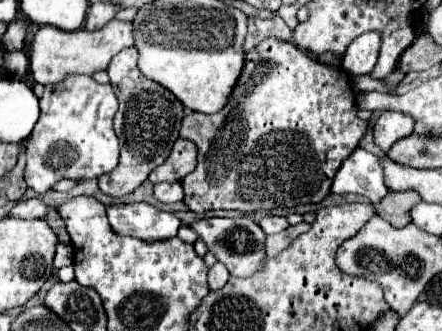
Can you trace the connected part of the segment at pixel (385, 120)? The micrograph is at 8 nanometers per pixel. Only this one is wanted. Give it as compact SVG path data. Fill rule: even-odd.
M385 110L373 124L373 142L383 152L387 152L397 140L409 136L413 132L413 126L415 126L415 120L411 120L411 116L403 112Z

